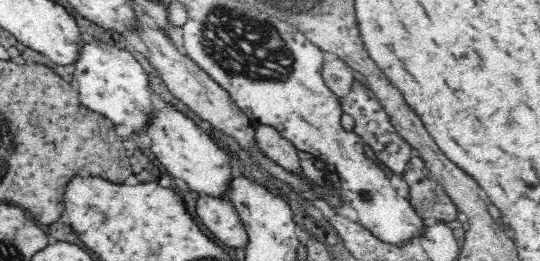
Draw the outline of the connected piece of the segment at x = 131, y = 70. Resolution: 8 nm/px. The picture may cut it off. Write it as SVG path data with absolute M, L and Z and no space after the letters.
M92 37L88 43L84 42L80 46L73 65L73 83L78 85L82 105L106 115L114 125L132 126L134 137L145 131L145 125L155 110L151 103L148 74L125 46L108 45L107 42Z

